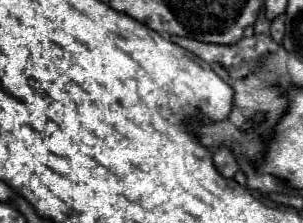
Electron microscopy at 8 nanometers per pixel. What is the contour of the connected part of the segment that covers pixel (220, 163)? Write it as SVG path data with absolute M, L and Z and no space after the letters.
M219 147L219 149L215 151L215 157L213 157L213 159L215 159L217 171L219 171L223 177L233 177L233 175L237 173L237 169L239 169L235 155L233 155L227 147Z

